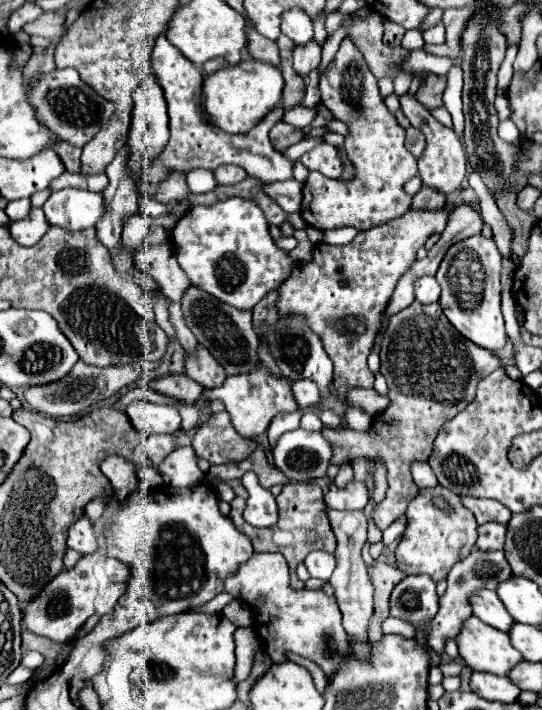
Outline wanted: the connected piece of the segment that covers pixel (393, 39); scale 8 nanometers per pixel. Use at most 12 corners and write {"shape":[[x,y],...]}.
{"shape":[[394,22],[384,23],[383,42],[400,46],[404,28]]}

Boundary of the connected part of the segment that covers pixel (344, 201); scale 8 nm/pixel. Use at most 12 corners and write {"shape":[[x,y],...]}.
{"shape":[[348,38],[322,104],[350,128],[346,184],[310,172],[302,218],[368,230],[406,214],[404,128]]}

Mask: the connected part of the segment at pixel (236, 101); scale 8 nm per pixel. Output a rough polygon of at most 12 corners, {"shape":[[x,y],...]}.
{"shape":[[252,60],[206,76],[208,120],[246,134],[282,102],[278,68]]}

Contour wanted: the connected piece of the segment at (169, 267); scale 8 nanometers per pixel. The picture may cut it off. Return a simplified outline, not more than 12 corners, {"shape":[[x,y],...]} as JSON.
{"shape":[[168,244],[140,248],[136,264],[178,302],[190,280]]}

